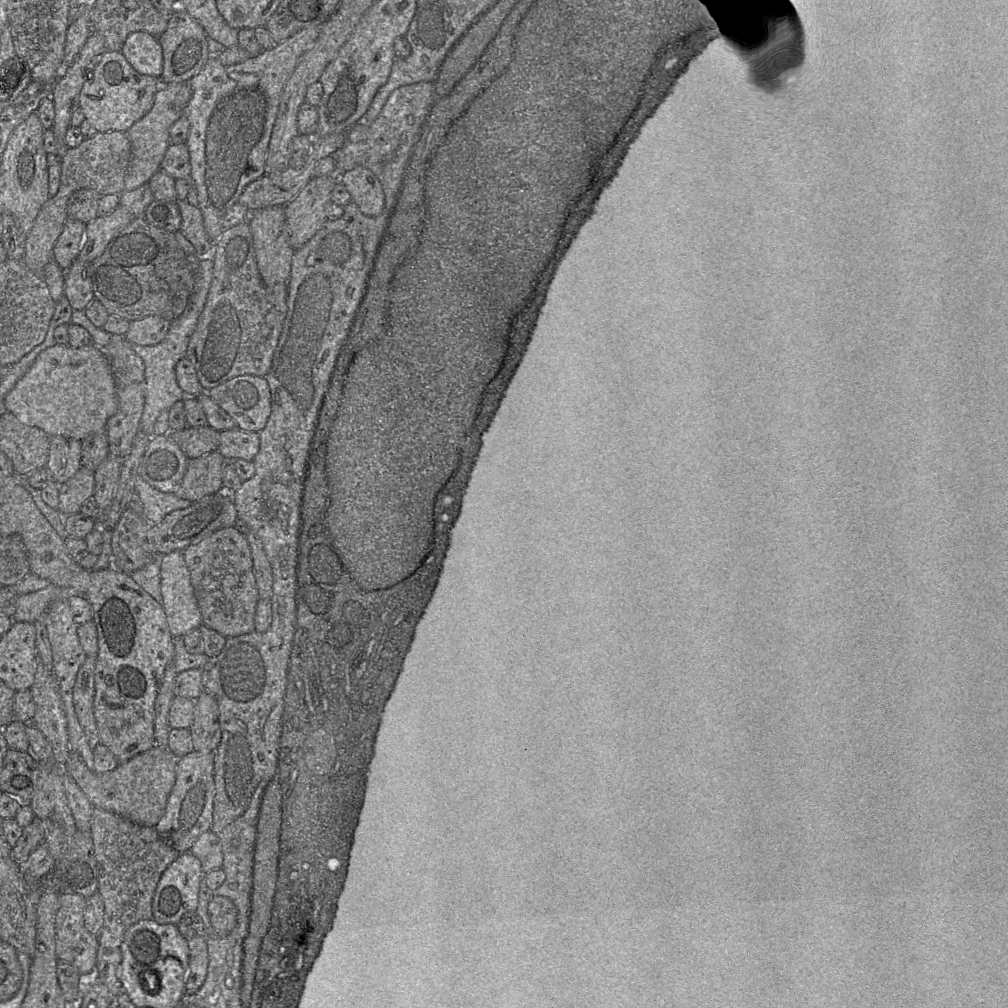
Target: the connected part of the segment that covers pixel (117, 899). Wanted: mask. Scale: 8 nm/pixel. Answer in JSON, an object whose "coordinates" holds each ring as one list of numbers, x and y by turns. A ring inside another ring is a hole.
{"coordinates":[[93,807,91,834,94,843,94,855,97,862,98,893,105,904,104,922,99,939,96,975,115,974,119,978,122,962,122,943,126,931,134,924,153,919,152,903,157,884,163,872,173,863,180,853,171,842,162,836,155,827,139,825,116,813]]}

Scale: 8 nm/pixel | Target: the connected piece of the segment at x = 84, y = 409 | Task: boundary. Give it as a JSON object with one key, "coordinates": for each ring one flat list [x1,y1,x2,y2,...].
{"coordinates":[[58,344,42,351,28,372,5,397,7,412,15,415,25,425,43,430,49,437,64,436,83,441,86,437,106,432,107,421,118,410,118,398,110,363,103,350,94,344,73,348]]}

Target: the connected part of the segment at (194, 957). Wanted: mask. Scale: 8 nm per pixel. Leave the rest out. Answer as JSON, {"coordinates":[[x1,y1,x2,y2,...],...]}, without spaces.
{"coordinates":[[205,935,189,939,189,970,187,973,186,993,195,993,204,984,209,966,208,941]]}

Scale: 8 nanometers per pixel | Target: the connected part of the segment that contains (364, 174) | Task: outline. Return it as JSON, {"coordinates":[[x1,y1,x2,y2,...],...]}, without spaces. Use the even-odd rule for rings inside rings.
{"coordinates":[[353,167,339,175,337,181,342,183,351,196,351,202,367,216,378,216,384,209,385,197,381,183,367,168]]}

